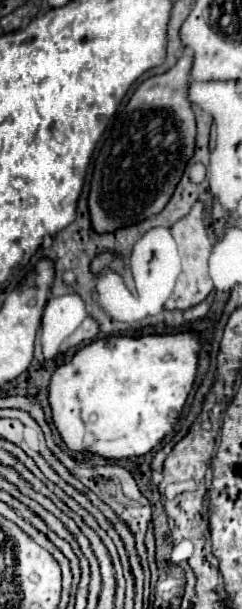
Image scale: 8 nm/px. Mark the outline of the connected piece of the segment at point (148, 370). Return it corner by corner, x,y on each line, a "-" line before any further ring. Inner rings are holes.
198,331
142,337
110,335
82,347
72,361
60,365
50,379
52,419
64,443
72,451
92,451
112,461
140,457
152,451
180,419
180,411
196,379
200,351
202,341

